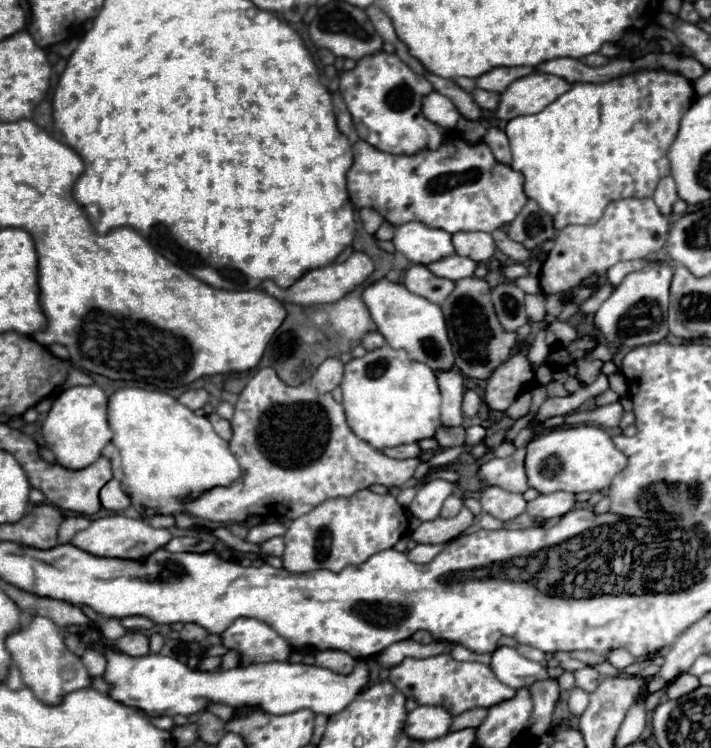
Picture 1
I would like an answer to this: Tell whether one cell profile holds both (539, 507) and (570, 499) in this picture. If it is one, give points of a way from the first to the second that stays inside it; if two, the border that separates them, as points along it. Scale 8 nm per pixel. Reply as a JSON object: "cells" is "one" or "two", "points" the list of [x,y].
{"cells":"one","points":[[555,504]]}

